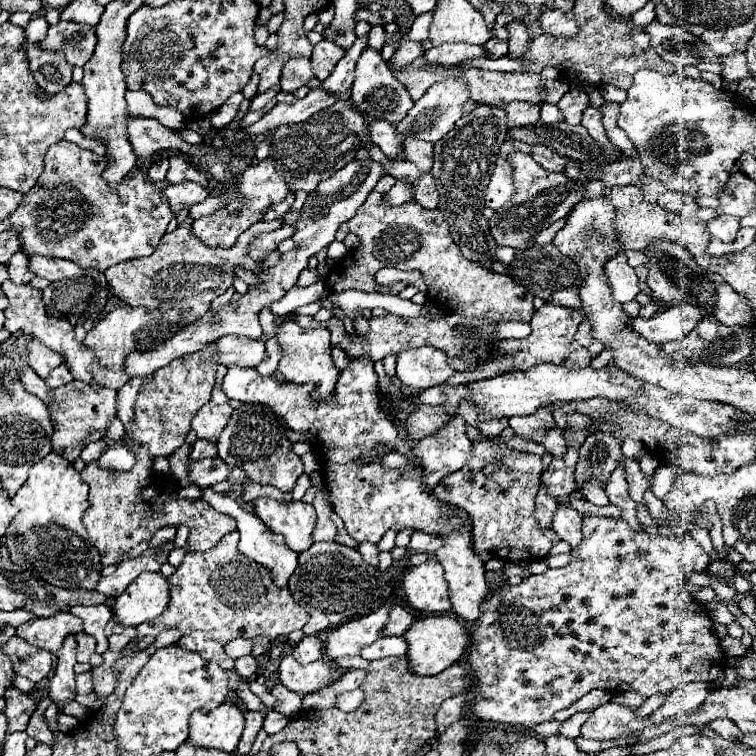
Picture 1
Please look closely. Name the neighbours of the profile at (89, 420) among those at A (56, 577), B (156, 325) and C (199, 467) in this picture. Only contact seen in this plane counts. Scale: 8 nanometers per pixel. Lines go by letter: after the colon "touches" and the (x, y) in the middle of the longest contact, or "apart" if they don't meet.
A: touches (62, 456)
B: touches (106, 386)
C: apart

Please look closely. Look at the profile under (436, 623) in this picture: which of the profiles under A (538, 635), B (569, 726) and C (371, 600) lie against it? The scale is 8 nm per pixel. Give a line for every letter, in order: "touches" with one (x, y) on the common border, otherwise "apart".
A: touches (468, 644)
B: apart
C: apart

